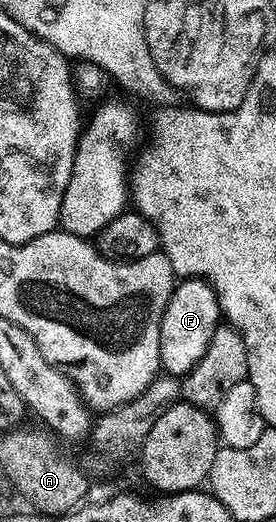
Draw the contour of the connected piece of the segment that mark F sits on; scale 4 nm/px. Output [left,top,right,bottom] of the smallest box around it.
[160,278,222,376]

